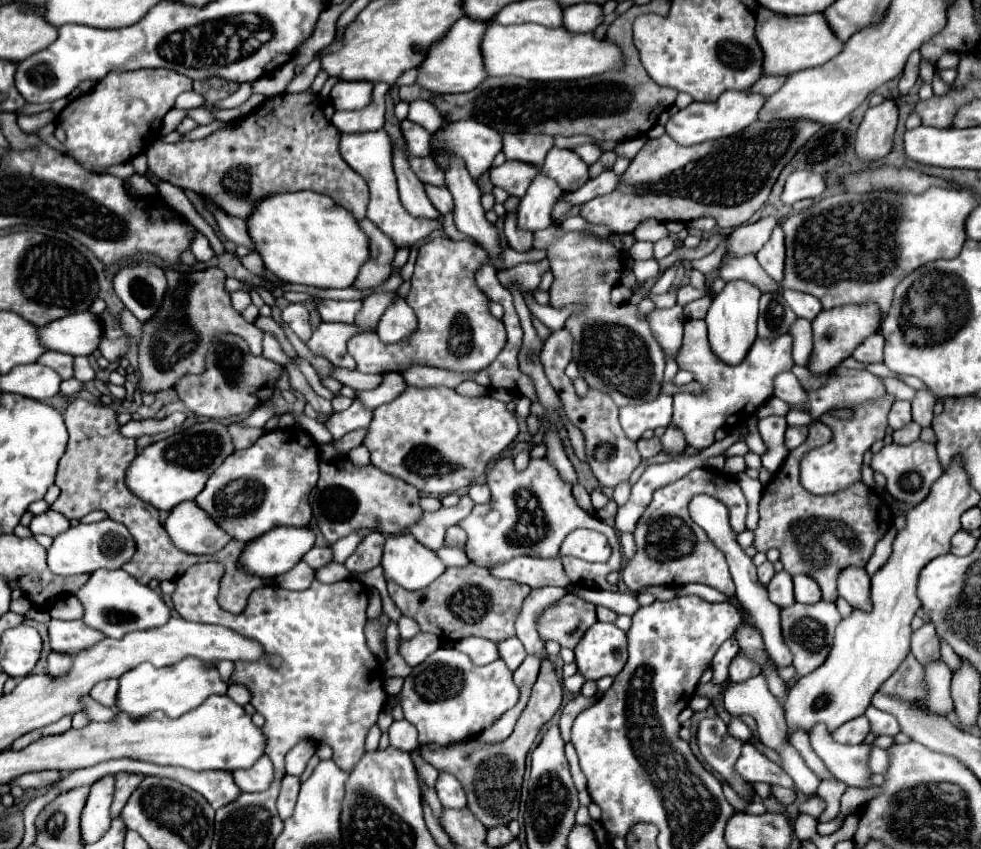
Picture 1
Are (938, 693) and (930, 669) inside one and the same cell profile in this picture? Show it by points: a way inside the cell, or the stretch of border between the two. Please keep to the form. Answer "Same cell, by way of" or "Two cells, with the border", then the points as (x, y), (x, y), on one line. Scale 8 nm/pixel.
Same cell, by way of (937, 681)

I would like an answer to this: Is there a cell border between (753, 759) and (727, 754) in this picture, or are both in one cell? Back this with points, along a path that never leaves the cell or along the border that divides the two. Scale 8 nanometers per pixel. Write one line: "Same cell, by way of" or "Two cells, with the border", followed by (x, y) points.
Two cells, with the border (744, 743), (733, 770), (734, 775), (737, 775), (738, 779), (752, 785)

